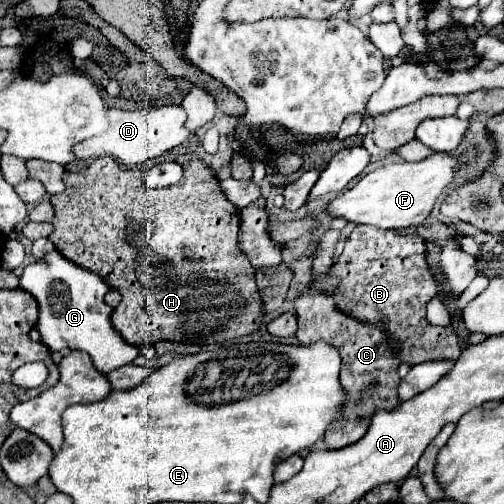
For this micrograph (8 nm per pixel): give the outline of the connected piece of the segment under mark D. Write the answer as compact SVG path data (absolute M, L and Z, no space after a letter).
M160 106L152 110L108 110L108 128L96 136L82 140L72 148L74 158L86 160L86 158L100 158L100 156L112 156L120 166L124 168L136 168L144 164L146 160L154 160L174 146L182 144L184 138L188 138L192 132L184 126L186 114L180 106Z

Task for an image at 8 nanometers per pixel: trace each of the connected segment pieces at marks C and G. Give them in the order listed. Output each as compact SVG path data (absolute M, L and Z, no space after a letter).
M328 230L322 236L322 240L316 244L312 278L306 284L306 288L300 290L300 296L294 302L296 316L298 316L298 332L296 332L298 344L308 346L318 340L326 340L340 350L340 356L342 356L340 384L346 392L346 408L342 408L342 414L356 414L354 418L334 420L328 426L328 430L324 434L324 442L328 448L344 448L344 446L360 440L366 434L366 430L370 426L370 418L378 408L392 410L400 404L400 400L398 400L398 384L400 384L398 364L400 362L394 354L396 350L394 350L394 344L390 342L390 334L386 332L386 328L368 324L368 322L360 322L360 320L344 314L330 296L326 296L324 292L310 286L314 278L328 274L332 250L338 242L338 236L340 236L338 230Z
M52 252L26 266L24 274L20 276L20 288L30 292L40 306L36 328L50 352L60 352L62 348L84 350L90 354L94 366L102 374L134 362L134 358L140 354L140 348L128 344L110 322L112 308L104 302L104 294L110 290L110 286L106 286L98 274L62 258L62 254Z

